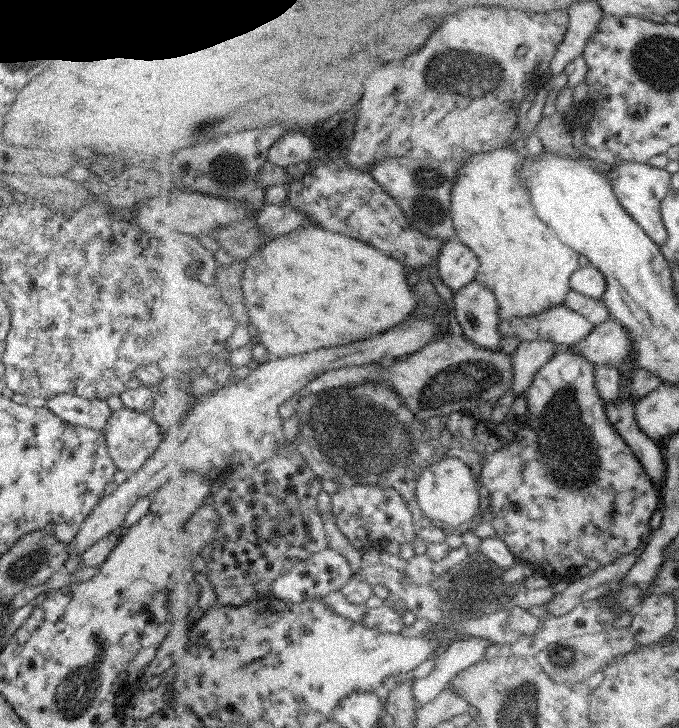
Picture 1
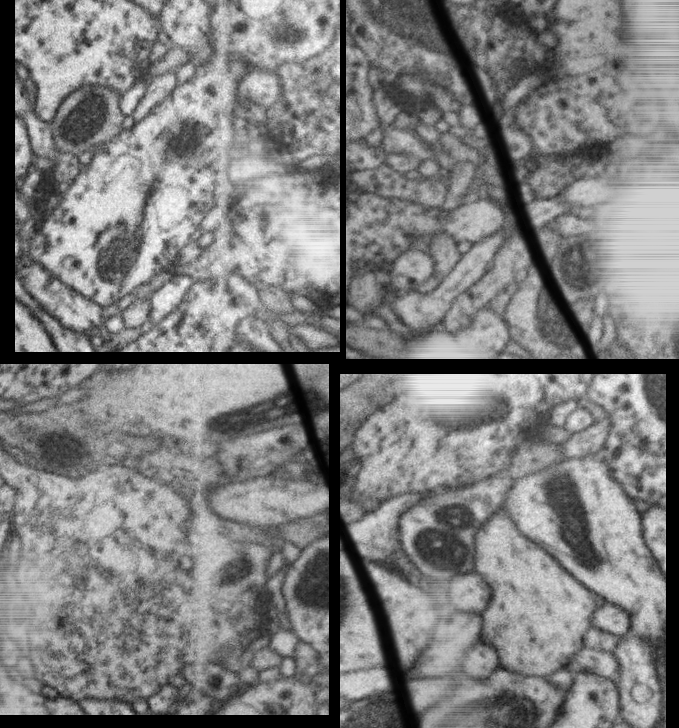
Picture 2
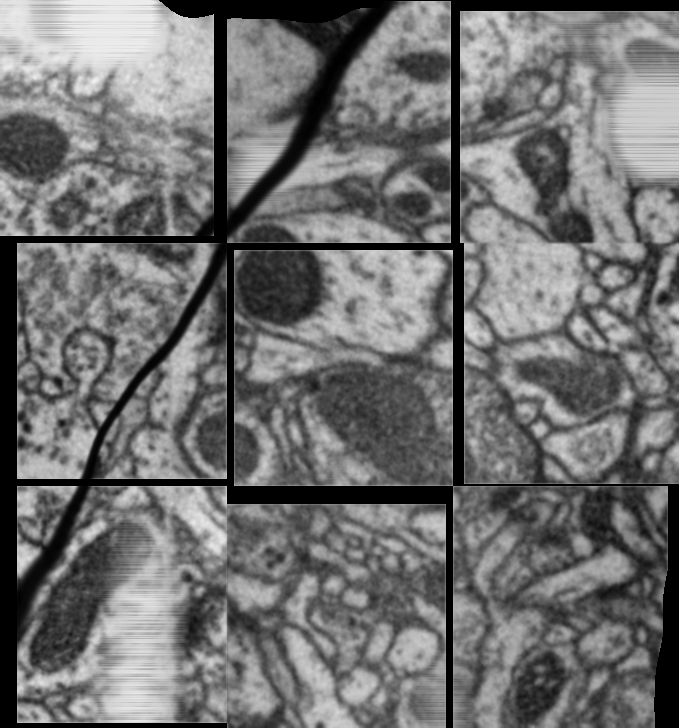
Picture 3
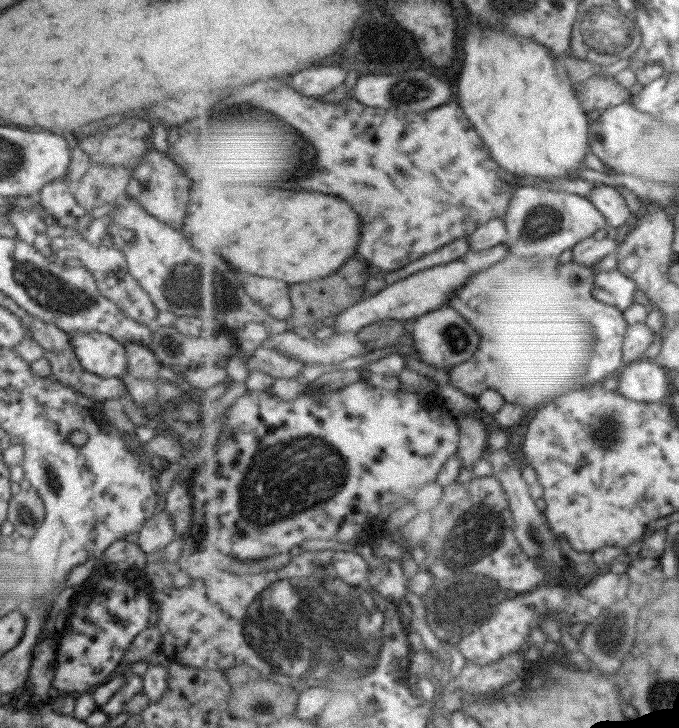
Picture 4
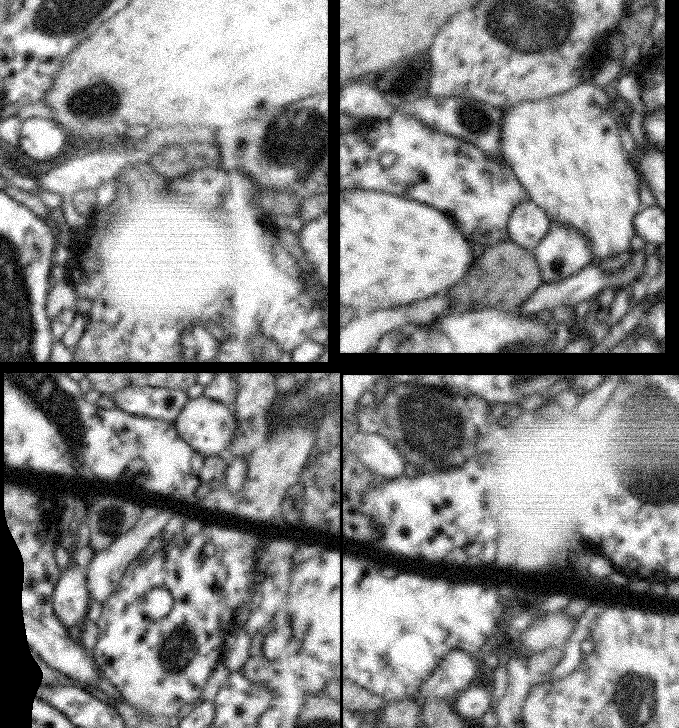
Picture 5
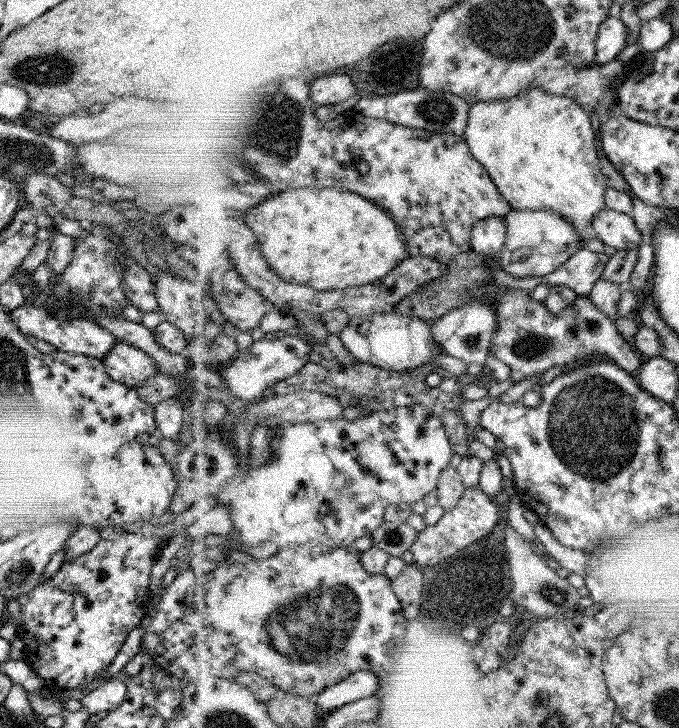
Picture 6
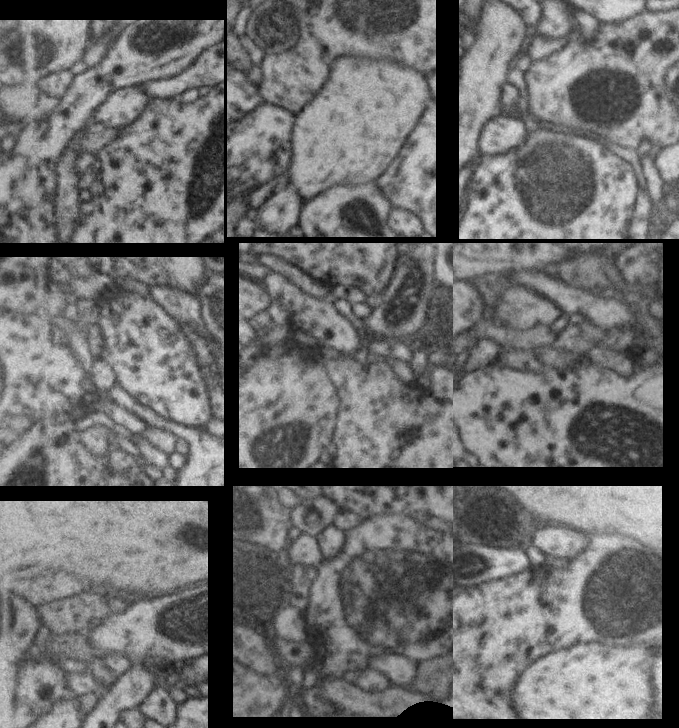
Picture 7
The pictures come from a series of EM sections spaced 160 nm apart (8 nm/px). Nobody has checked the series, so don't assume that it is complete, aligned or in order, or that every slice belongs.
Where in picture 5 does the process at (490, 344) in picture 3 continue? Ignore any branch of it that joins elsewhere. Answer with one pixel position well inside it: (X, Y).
(566, 250)

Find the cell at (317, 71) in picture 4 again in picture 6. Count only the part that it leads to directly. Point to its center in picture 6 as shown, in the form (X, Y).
(333, 89)

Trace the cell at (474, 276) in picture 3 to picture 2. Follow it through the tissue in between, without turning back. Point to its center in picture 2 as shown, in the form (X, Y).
(456, 634)

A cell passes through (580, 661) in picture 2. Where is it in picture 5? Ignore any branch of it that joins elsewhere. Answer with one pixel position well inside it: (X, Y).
(588, 283)

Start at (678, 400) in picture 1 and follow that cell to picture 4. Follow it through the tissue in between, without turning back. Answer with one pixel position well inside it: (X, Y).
(647, 382)

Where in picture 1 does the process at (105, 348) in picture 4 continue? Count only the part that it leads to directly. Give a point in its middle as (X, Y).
(131, 438)

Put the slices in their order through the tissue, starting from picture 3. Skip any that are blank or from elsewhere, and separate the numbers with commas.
3, 2, 1, 5, 6, 7, 4

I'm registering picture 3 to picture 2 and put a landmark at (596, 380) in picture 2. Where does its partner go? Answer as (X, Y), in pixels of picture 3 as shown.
(577, 51)

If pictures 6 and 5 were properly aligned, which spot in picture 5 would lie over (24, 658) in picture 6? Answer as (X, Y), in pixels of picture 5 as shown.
(108, 683)

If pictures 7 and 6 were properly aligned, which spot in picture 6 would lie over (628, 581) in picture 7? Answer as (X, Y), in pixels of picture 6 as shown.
(255, 126)

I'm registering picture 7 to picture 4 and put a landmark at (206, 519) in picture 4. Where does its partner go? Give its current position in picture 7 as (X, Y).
(44, 266)

